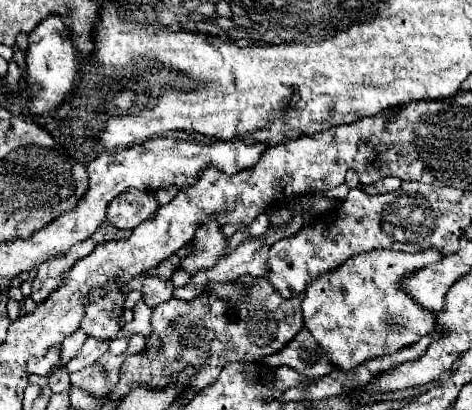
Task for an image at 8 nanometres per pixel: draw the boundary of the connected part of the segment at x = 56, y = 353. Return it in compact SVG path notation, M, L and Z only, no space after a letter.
M61 346L51 348L51 352L47 352L47 356L33 358L25 366L25 370L29 374L39 374L39 376L49 376L49 374L53 374L59 368L61 368Z

